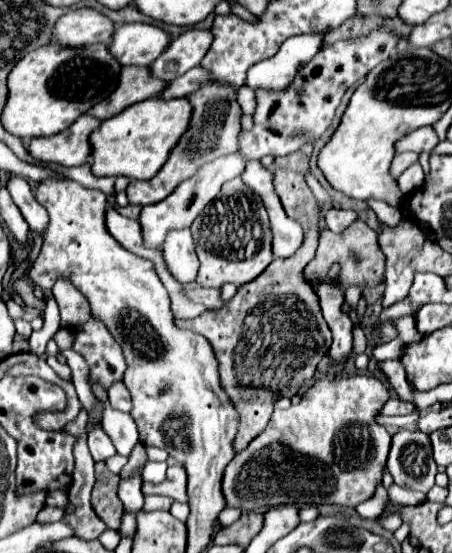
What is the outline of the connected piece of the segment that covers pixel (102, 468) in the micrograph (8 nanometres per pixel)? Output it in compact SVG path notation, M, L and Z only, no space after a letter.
M96 462L96 484L92 490L92 508L98 518L112 530L120 530L122 520L122 502L118 498L118 480L120 476L112 474L106 468L106 462Z

